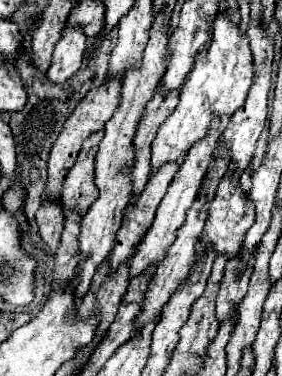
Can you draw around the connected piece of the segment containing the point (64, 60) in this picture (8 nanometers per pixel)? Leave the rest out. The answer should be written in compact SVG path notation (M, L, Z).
M63 26L61 38L53 48L51 66L47 70L49 80L53 82L65 82L73 72L81 68L81 58L87 50L87 36L79 26L67 28Z

